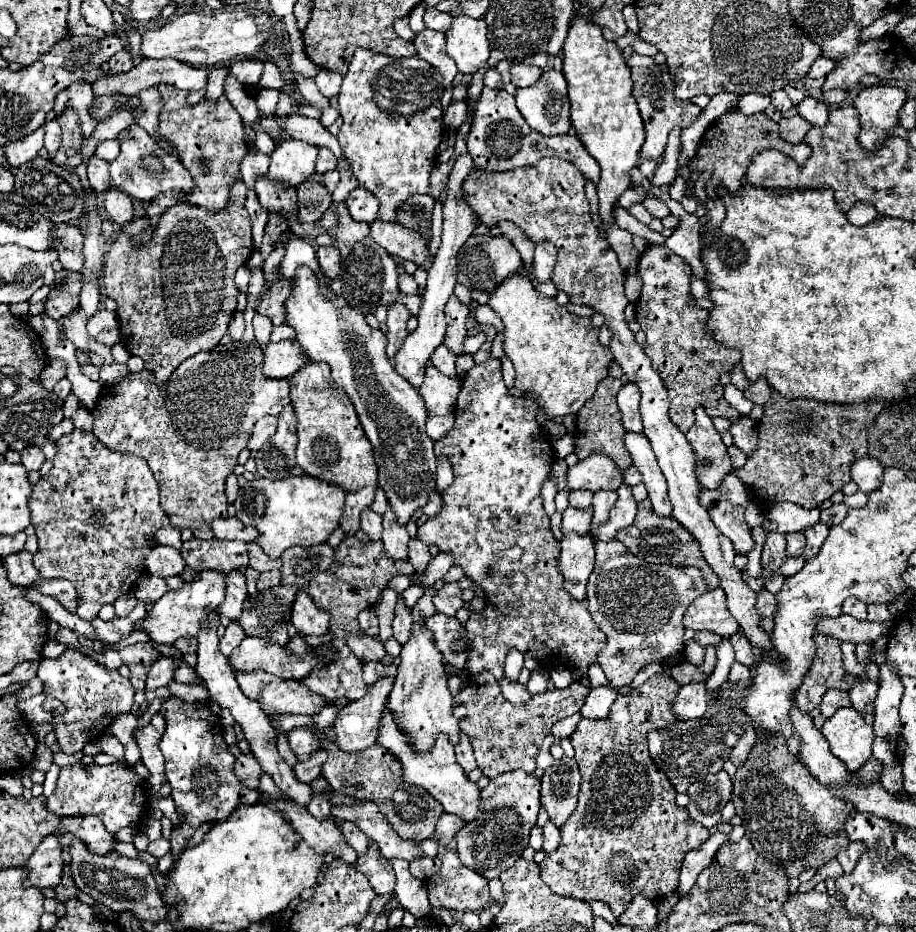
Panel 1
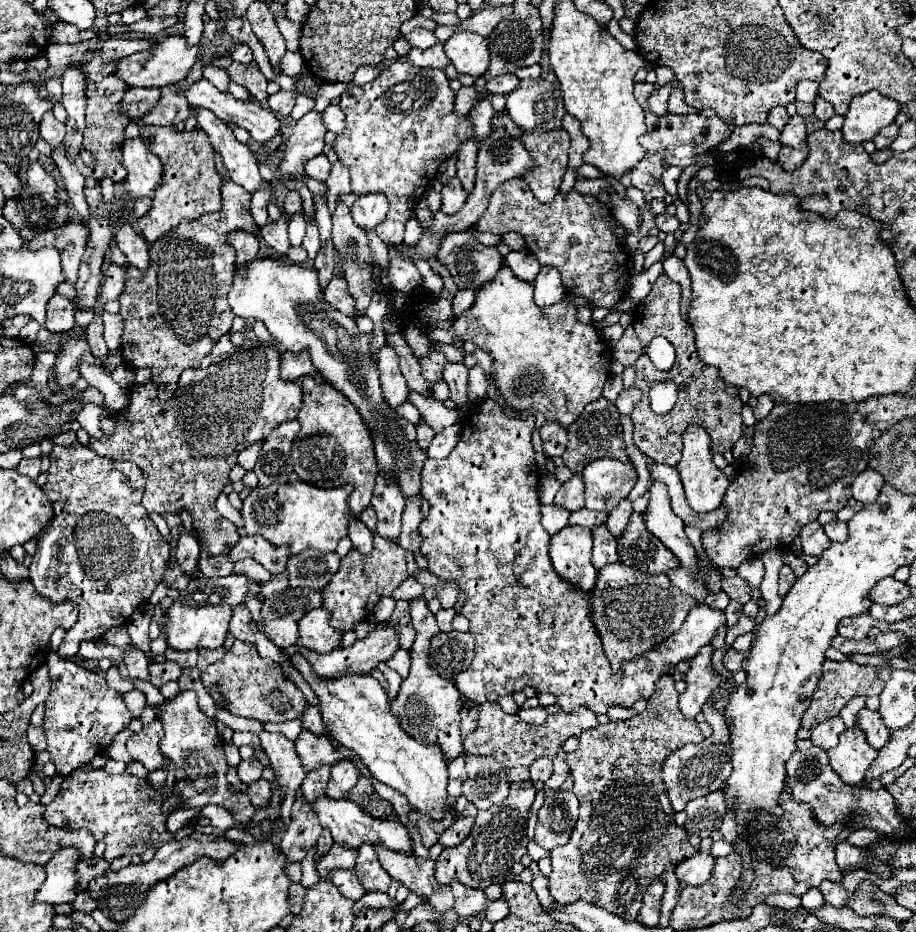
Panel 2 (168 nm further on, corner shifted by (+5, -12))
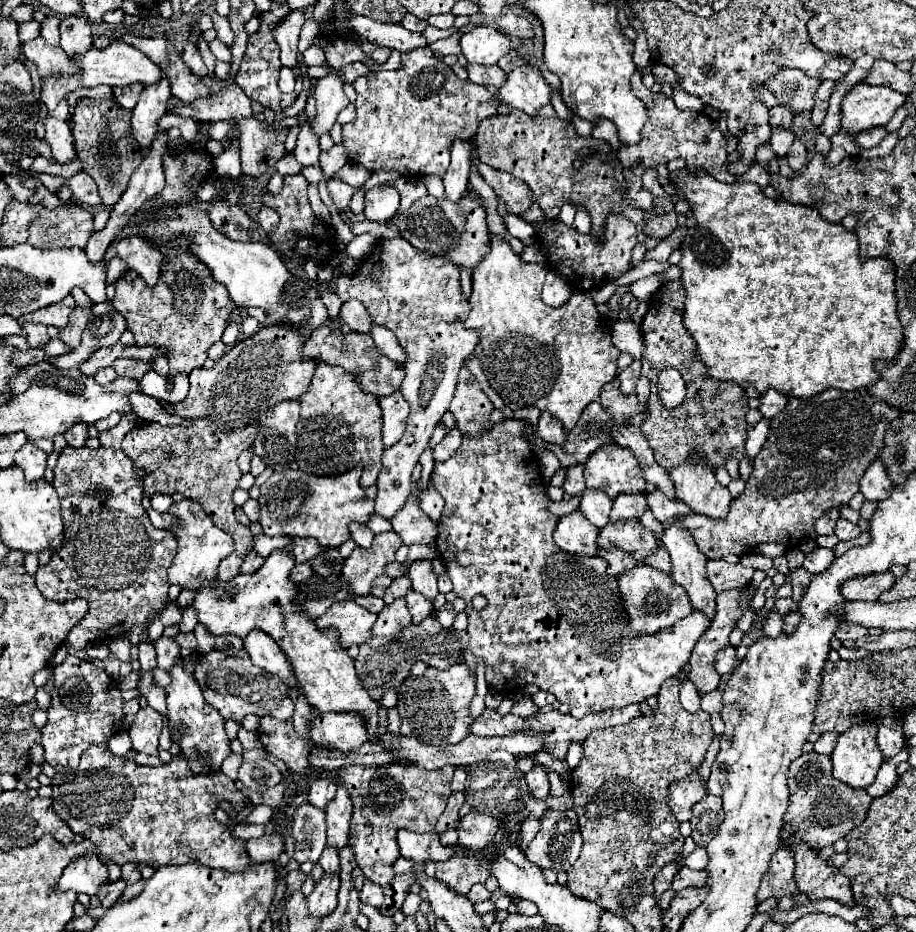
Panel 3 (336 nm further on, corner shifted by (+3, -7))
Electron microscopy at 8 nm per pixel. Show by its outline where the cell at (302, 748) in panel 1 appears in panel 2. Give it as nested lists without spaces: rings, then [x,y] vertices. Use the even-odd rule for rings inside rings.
[[[310,730],[300,732],[300,736],[296,738],[296,752],[302,758],[302,764],[306,770],[314,770],[324,764],[332,766],[332,764],[340,762],[340,758],[344,758],[338,752],[338,748],[332,746],[332,742],[326,734],[316,736]]]

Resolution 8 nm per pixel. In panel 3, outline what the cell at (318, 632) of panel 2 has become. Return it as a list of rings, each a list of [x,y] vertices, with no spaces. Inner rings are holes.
[[[354,601],[334,603],[322,617],[314,623],[318,629],[336,629],[340,635],[340,645],[346,649],[350,645],[360,645],[370,637],[370,627],[376,615],[368,609],[356,605]]]

